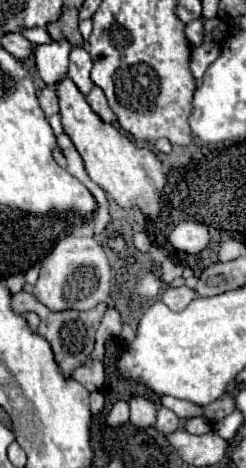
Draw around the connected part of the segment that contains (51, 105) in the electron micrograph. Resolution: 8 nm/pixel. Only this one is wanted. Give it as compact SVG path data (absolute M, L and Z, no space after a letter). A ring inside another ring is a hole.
M45 87L45 89L41 91L41 95L39 95L39 103L41 103L41 109L45 111L47 117L59 113L59 97L57 97L55 89Z

